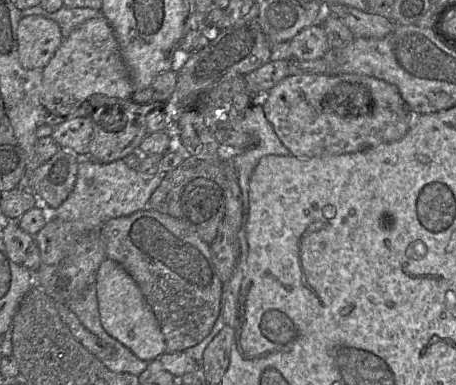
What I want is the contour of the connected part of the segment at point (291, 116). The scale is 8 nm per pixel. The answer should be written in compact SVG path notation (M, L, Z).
M358 74L287 76L267 92L263 110L281 142L298 158L356 153L401 140L416 116L396 86Z

